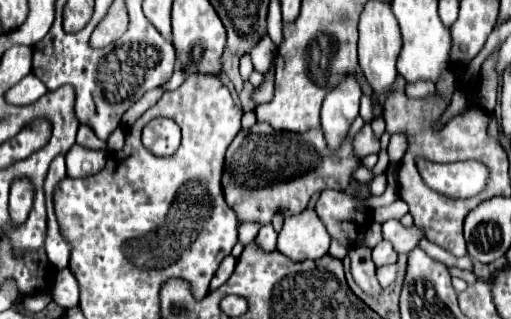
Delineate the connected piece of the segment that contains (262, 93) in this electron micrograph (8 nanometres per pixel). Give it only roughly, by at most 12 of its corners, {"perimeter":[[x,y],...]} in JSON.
{"perimeter":[[272,70],[264,74],[266,82],[254,90],[254,102],[272,100]]}

